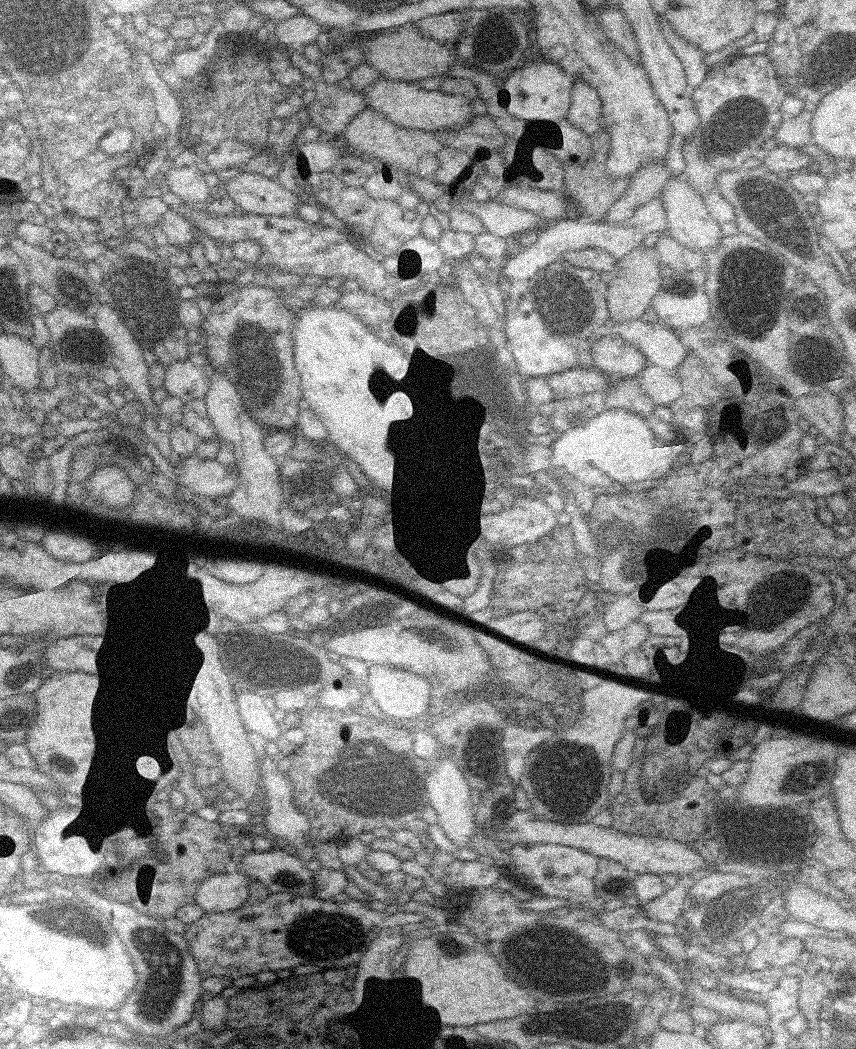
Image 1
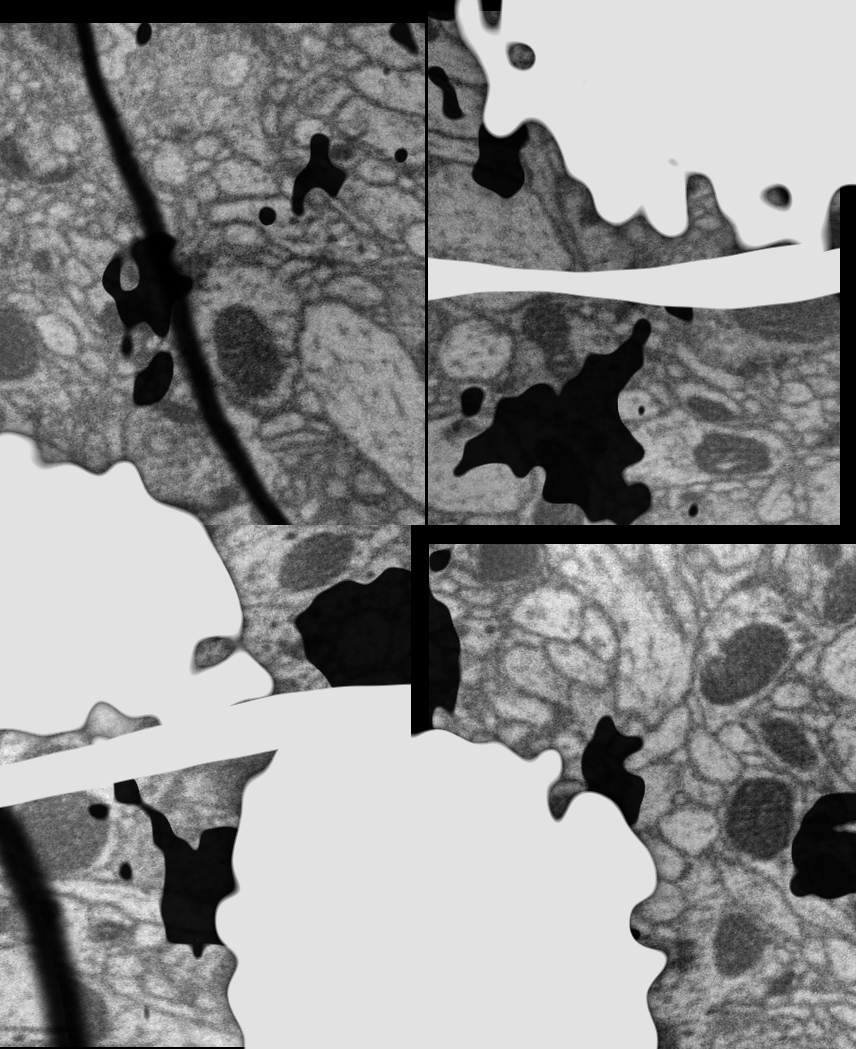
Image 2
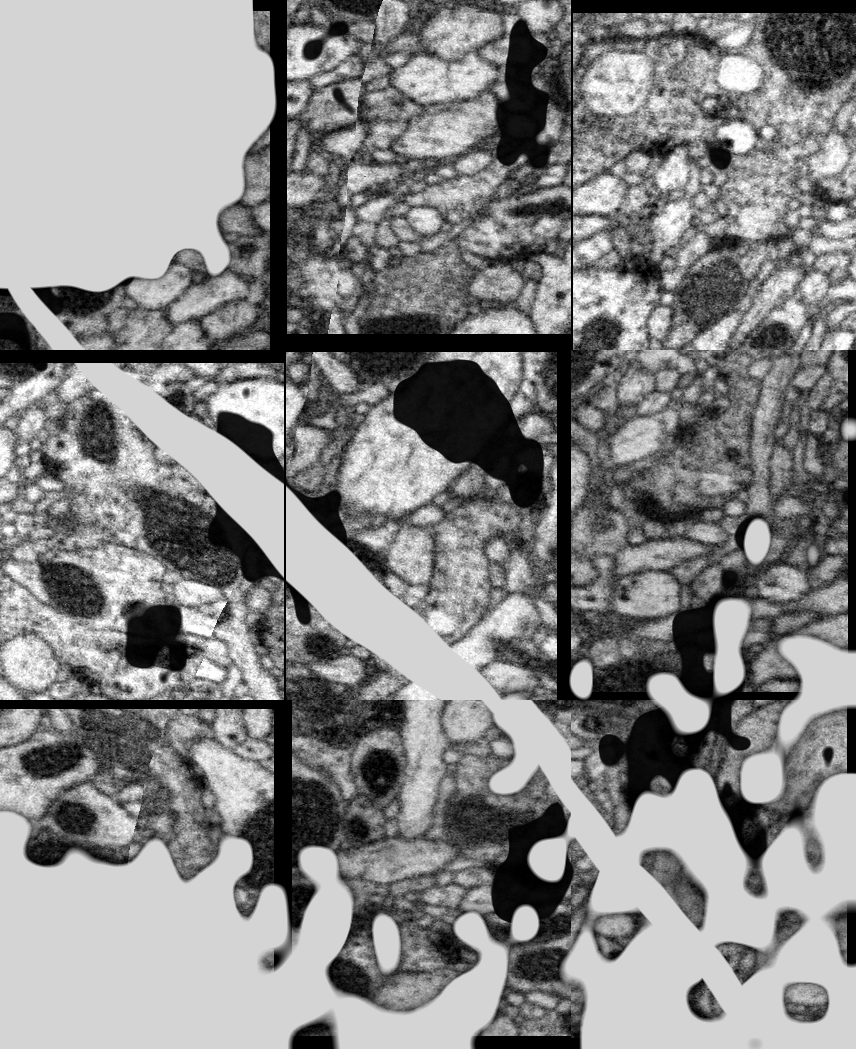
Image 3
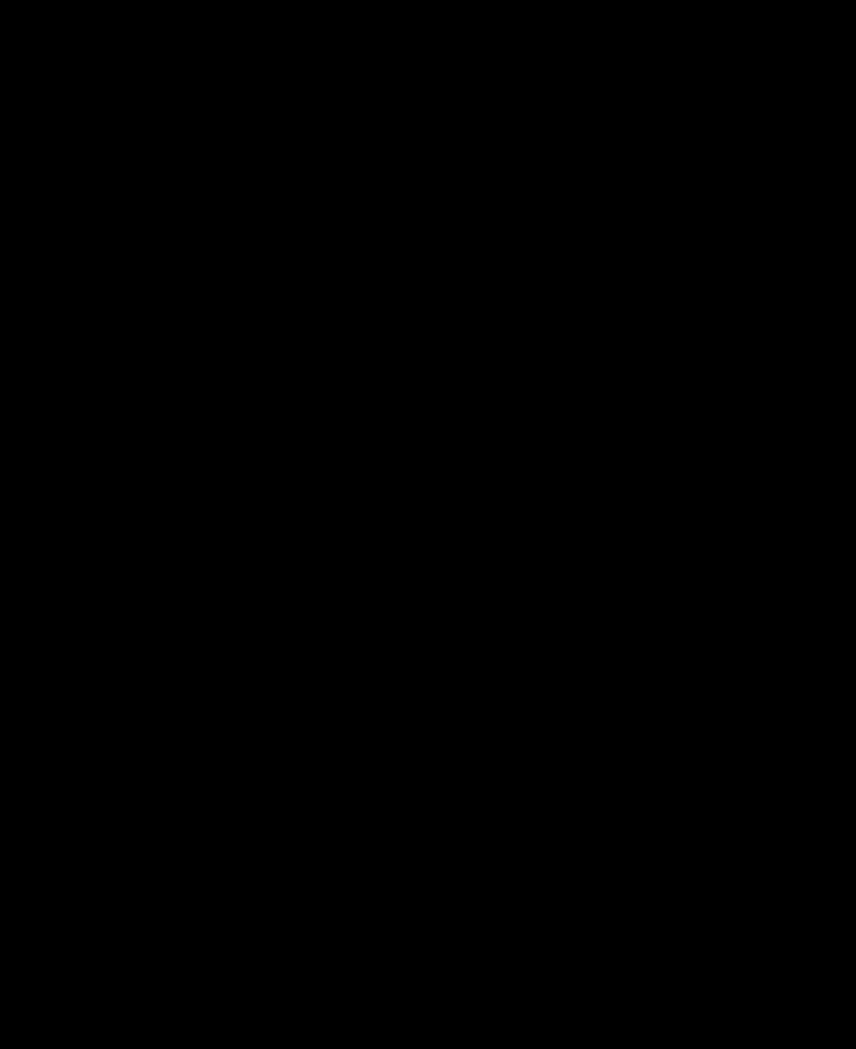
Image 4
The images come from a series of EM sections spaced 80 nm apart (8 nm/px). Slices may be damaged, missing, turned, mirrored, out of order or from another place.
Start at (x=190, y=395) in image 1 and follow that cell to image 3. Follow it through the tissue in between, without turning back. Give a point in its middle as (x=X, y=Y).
(x=658, y=351)

